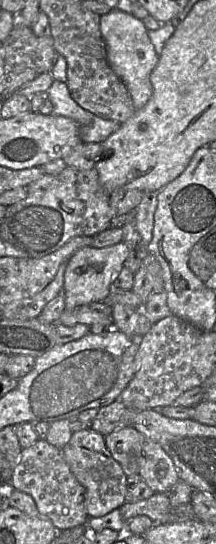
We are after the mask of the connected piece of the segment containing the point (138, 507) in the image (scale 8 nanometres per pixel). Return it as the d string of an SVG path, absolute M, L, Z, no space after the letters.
M155 493L147 499L124 503L119 510L126 522L138 515L148 516L154 524L183 522L195 518L190 503L173 507L168 493Z

